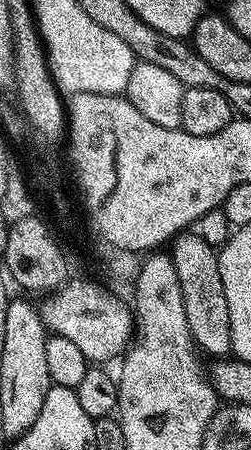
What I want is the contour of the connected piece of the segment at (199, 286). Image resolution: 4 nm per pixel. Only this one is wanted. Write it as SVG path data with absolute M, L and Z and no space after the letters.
M182 235L173 242L172 256L176 275L180 278L180 295L184 295L188 331L192 331L195 345L207 358L229 358L232 353L232 327L228 319L228 299L224 299L224 283L220 283L218 249L199 237Z

